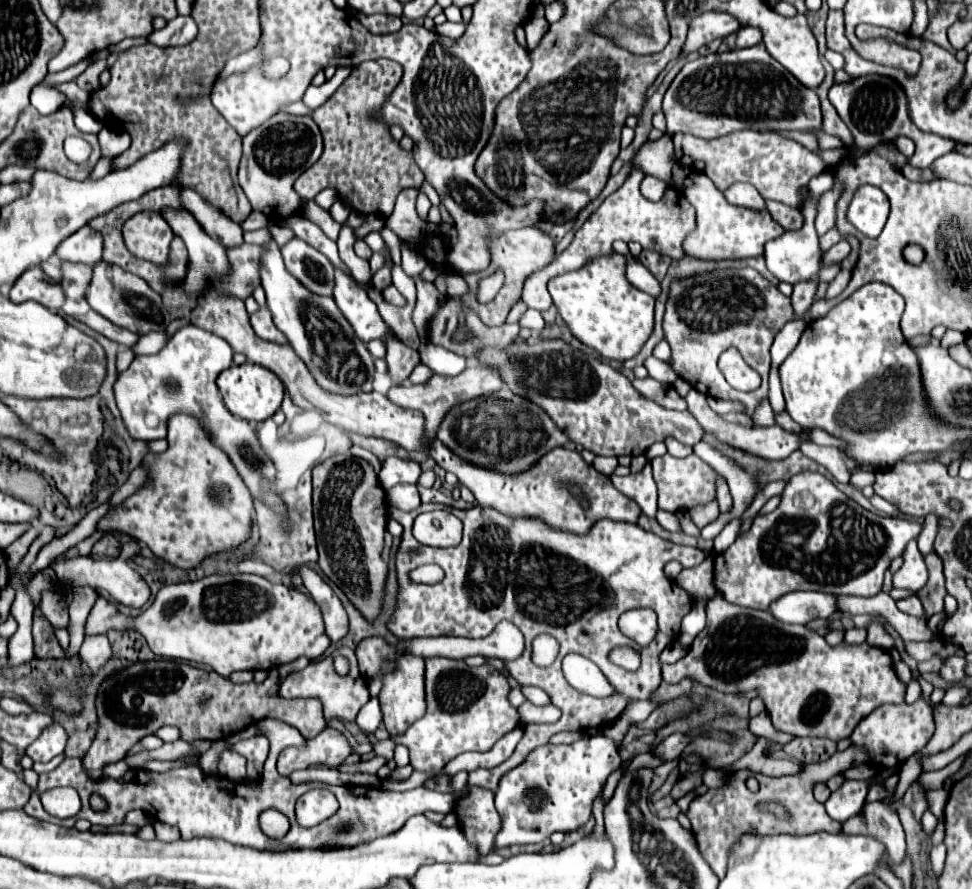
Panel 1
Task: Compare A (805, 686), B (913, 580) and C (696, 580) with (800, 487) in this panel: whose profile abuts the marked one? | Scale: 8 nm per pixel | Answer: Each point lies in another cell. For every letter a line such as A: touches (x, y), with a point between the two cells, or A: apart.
A: touches (744, 605)
B: touches (907, 546)
C: touches (712, 576)

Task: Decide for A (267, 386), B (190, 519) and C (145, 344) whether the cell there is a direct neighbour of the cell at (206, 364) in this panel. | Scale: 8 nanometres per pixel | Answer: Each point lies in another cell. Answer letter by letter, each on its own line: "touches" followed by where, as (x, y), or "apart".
A: touches (223, 400)
B: touches (214, 444)
C: touches (156, 351)

